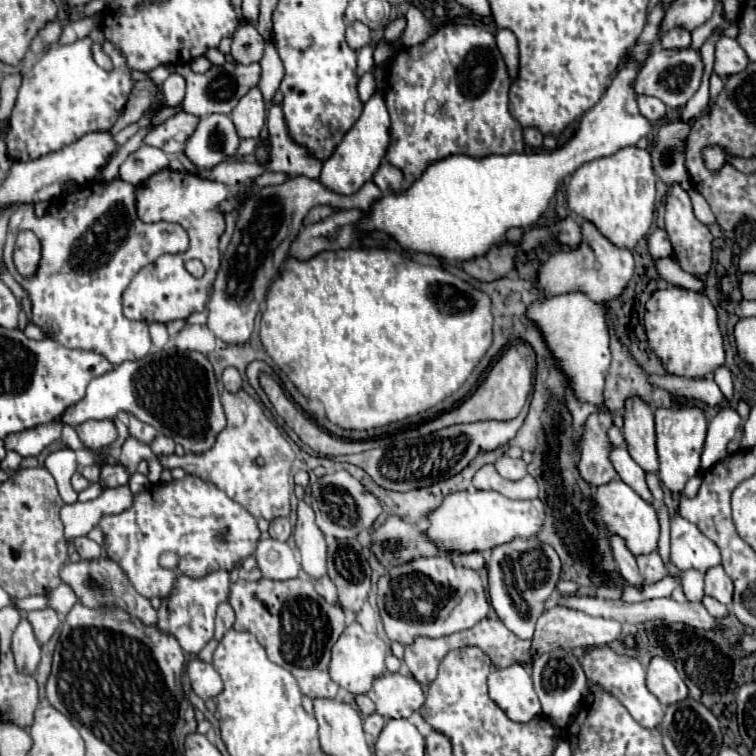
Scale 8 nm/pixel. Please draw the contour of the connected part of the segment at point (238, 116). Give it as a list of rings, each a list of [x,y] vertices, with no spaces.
[[[258,88],[248,90],[230,112],[230,118],[240,138],[258,138],[266,122],[266,108],[262,102],[262,92]]]

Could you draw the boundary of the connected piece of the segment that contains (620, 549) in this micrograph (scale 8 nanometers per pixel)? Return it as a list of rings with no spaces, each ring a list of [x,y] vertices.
[[[610,536],[610,546],[612,546],[614,560],[616,560],[616,564],[618,564],[620,576],[622,576],[630,586],[642,588],[642,586],[644,586],[644,578],[640,576],[638,566],[636,566],[636,558],[634,558],[632,552],[626,548],[624,540],[618,538],[618,536]]]

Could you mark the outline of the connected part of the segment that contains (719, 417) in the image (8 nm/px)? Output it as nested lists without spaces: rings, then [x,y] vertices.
[[[722,408],[708,424],[708,436],[702,452],[702,470],[710,470],[718,460],[726,458],[726,446],[736,436],[738,426],[742,424],[736,408]]]

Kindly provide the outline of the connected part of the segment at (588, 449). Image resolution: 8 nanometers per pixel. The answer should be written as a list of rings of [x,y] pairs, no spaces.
[[[598,412],[592,414],[586,422],[584,442],[582,442],[582,458],[580,458],[580,472],[586,482],[592,486],[602,486],[616,478],[616,470],[610,462],[610,452],[614,446],[608,440],[608,428],[612,426],[612,412]]]

